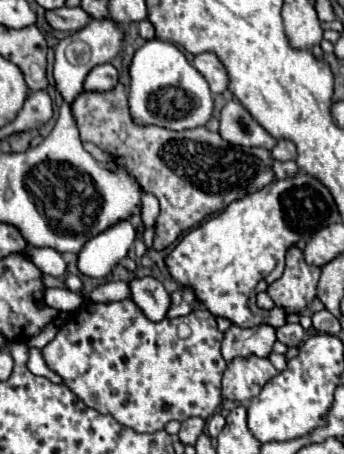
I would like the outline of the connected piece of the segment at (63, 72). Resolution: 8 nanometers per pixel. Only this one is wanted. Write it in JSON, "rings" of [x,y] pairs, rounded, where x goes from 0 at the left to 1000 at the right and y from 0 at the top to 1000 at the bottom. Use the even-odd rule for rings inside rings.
{"rings":[[[326,40],[267,44],[250,62],[227,66],[221,75],[169,93],[163,137],[157,137],[157,176],[163,176],[163,194],[174,198],[174,207],[186,211],[186,220],[198,229],[244,198],[238,185],[244,185],[250,163],[273,145],[285,145],[297,137],[320,137],[355,110],[355,97],[360,97],[360,70]]]}

